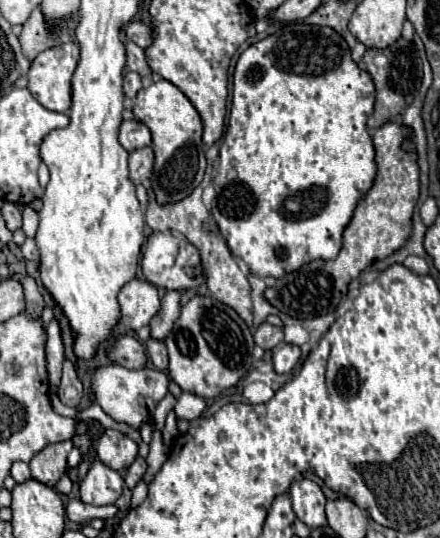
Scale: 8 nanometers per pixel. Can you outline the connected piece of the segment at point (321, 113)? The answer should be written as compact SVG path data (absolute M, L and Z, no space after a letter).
M287 23L273 35L269 35L263 41L253 43L237 61L235 73L233 73L233 99L231 99L231 111L229 111L229 123L227 131L221 143L219 151L219 165L213 177L213 189L215 189L215 199L211 205L213 219L217 221L221 233L225 235L227 247L231 253L241 259L249 271L257 277L283 277L291 271L297 271L301 265L315 261L315 259L335 259L339 249L341 249L341 233L345 225L349 223L353 209L357 201L361 199L363 193L369 191L375 179L375 149L373 141L367 133L367 119L373 113L373 103L375 103L375 85L369 77L369 73L361 71L353 59L349 45L345 39L329 29L329 27L319 27L319 25L305 25L305 23Z

